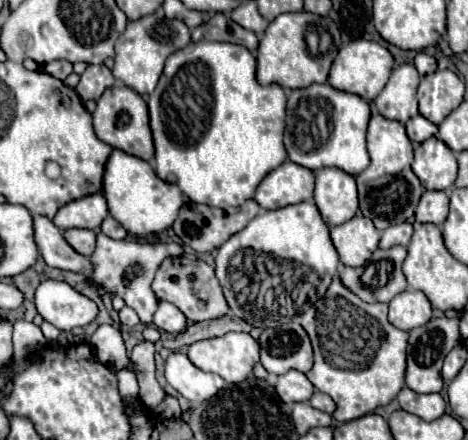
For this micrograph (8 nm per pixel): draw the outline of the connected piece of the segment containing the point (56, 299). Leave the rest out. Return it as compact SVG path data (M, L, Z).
M42 280L36 288L34 302L38 314L58 330L78 330L98 314L98 306L92 300L58 280Z

